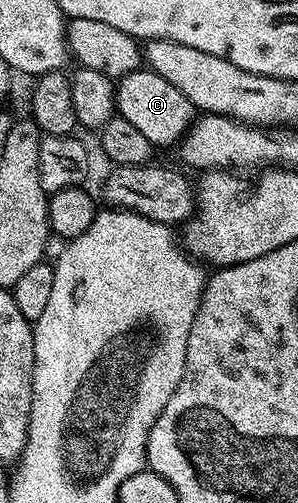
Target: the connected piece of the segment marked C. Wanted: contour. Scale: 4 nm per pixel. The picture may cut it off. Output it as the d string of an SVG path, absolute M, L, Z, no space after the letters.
M140 67L137 71L118 78L115 87L115 108L118 116L129 119L129 123L139 128L145 134L145 139L149 139L149 143L156 147L171 144L174 146L182 141L188 129L197 120L197 110L193 103L189 103L189 99L185 99L185 95L181 95L181 91L173 87L173 83L161 79L161 75L146 67Z

